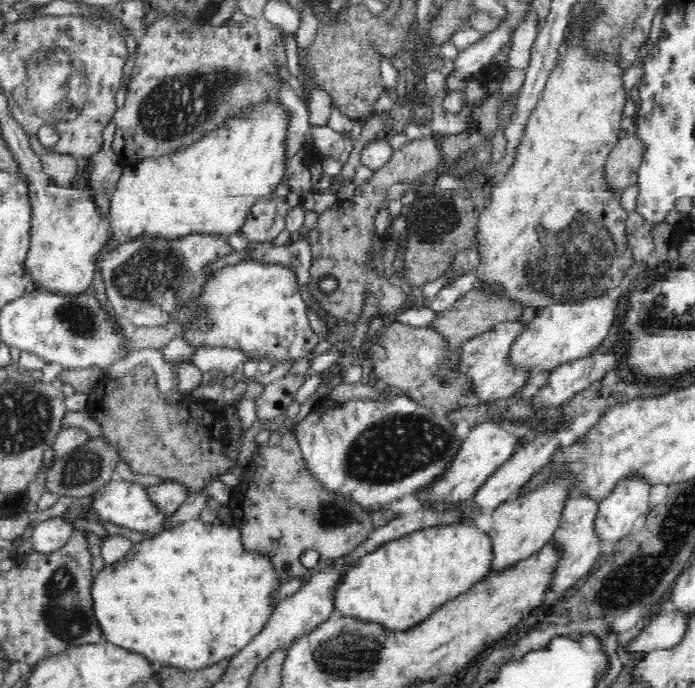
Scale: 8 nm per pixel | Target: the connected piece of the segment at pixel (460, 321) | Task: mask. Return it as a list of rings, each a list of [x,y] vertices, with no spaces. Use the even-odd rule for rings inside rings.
[[[483,283],[474,287],[470,292],[463,294],[453,305],[450,310],[440,312],[431,324],[434,329],[448,339],[450,350],[459,350],[460,346],[468,339],[475,337],[482,331],[491,329],[494,325],[501,322],[508,322],[522,316],[525,303],[518,301],[510,294],[504,291],[501,283]]]

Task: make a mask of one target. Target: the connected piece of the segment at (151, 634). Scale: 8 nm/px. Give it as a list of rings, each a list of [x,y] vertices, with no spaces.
[[[188,520],[179,523],[175,528],[157,533],[150,539],[146,538],[134,544],[125,553],[125,557],[112,564],[104,566],[100,572],[95,571],[93,597],[94,612],[102,626],[104,635],[109,642],[116,646],[124,646],[127,650],[144,654],[144,657],[157,666],[186,667],[186,669],[203,669],[205,666],[214,665],[221,660],[233,658],[240,650],[243,650],[262,630],[266,629],[268,622],[272,619],[274,606],[278,604],[278,592],[282,586],[282,572],[277,572],[276,565],[270,555],[260,553],[260,551],[246,549],[242,531],[240,527],[231,524],[222,524],[217,520],[213,522],[202,522],[198,520]]]

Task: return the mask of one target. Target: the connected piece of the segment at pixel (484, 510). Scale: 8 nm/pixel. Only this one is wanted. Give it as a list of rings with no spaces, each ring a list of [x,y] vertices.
[[[556,427],[554,430],[546,429],[545,432],[538,433],[536,438],[530,440],[530,442],[521,445],[513,454],[513,457],[504,462],[478,489],[478,494],[473,500],[480,507],[480,513],[473,518],[473,522],[480,532],[489,532],[493,522],[492,514],[497,506],[518,495],[524,489],[524,486],[534,479],[534,476],[540,474],[544,468],[548,468],[552,464],[556,450],[561,448],[558,431]]]

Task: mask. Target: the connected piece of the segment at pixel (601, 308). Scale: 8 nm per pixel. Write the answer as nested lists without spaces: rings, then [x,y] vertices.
[[[608,290],[602,294],[586,294],[580,299],[570,300],[538,309],[536,317],[527,325],[512,349],[514,365],[532,367],[532,370],[550,372],[569,360],[588,356],[608,336],[618,316],[618,293]]]

